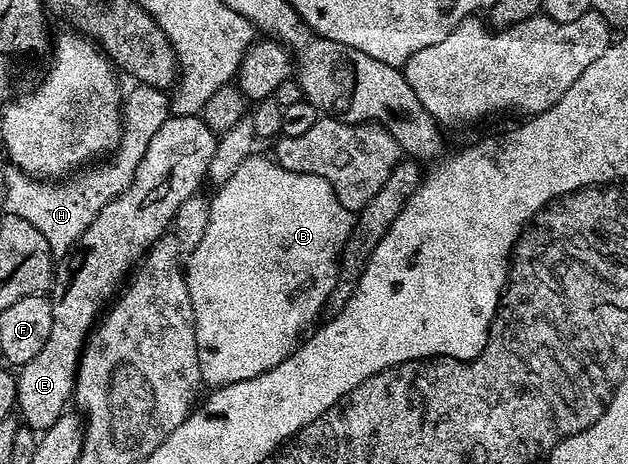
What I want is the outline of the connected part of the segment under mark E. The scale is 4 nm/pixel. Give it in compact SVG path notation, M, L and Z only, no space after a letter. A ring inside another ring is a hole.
M174 114L160 126L136 168L130 187L114 198L112 208L99 212L69 251L67 262L57 267L49 295L52 332L48 332L44 348L16 374L16 410L31 431L52 428L56 420L67 413L69 406L66 405L71 405L74 396L74 380L78 377L82 351L104 310L102 301L115 297L118 282L127 281L139 259L169 229L180 204L199 193L198 185L207 177L219 141L209 124L200 119L192 114Z

